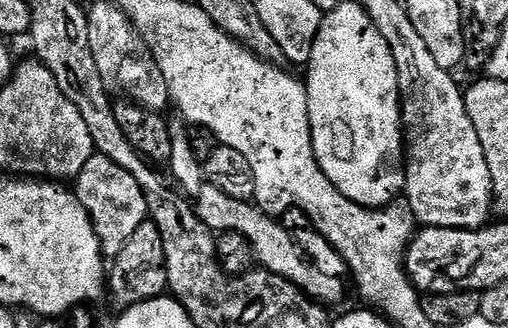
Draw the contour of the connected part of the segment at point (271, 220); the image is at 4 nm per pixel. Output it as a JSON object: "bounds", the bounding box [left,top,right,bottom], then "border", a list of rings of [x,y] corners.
{"bounds":[195,184,347,304],"border":[[[206,184],[195,199],[195,209],[199,220],[207,224],[214,232],[239,232],[253,245],[253,257],[264,269],[272,274],[283,276],[293,282],[301,291],[309,295],[315,302],[330,304],[341,302],[345,298],[345,282],[347,286],[347,267],[340,254],[332,248],[325,248],[318,258],[309,259],[301,251],[293,234],[274,215],[266,214],[260,206],[252,201],[235,200],[235,196],[227,196],[227,192],[219,192],[219,188]]]}

